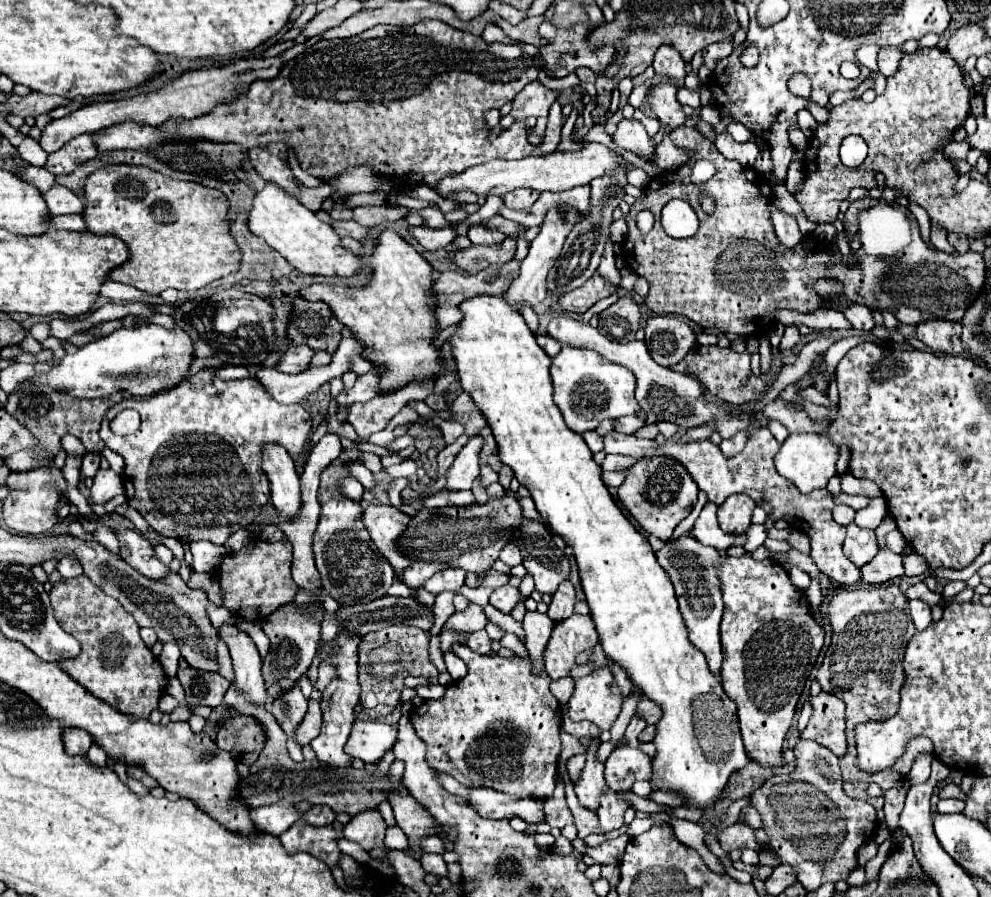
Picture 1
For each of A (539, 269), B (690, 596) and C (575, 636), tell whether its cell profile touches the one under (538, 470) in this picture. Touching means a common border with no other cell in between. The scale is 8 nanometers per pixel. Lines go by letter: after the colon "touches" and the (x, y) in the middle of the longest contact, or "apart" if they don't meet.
A: touches (509, 303)
B: touches (682, 616)
C: touches (594, 628)

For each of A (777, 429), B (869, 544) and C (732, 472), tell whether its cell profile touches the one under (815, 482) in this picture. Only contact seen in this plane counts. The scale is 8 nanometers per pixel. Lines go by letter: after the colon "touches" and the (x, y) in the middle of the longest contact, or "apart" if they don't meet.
A: touches (785, 439)
B: apart
C: touches (789, 479)

